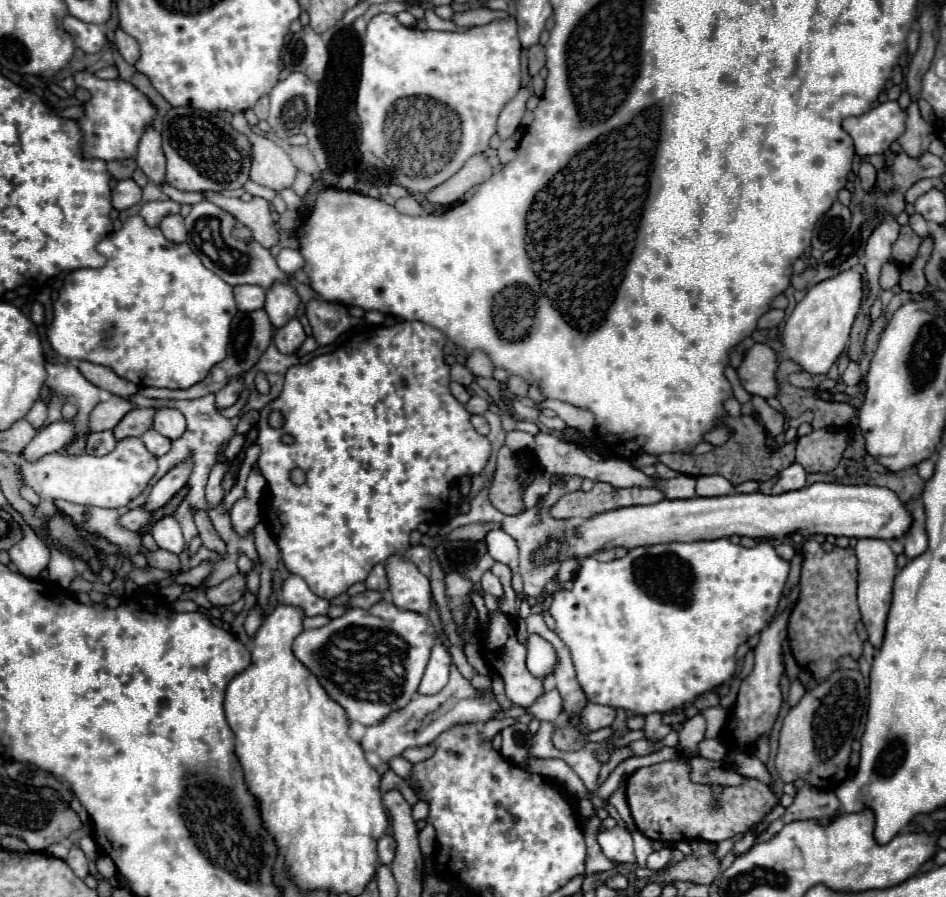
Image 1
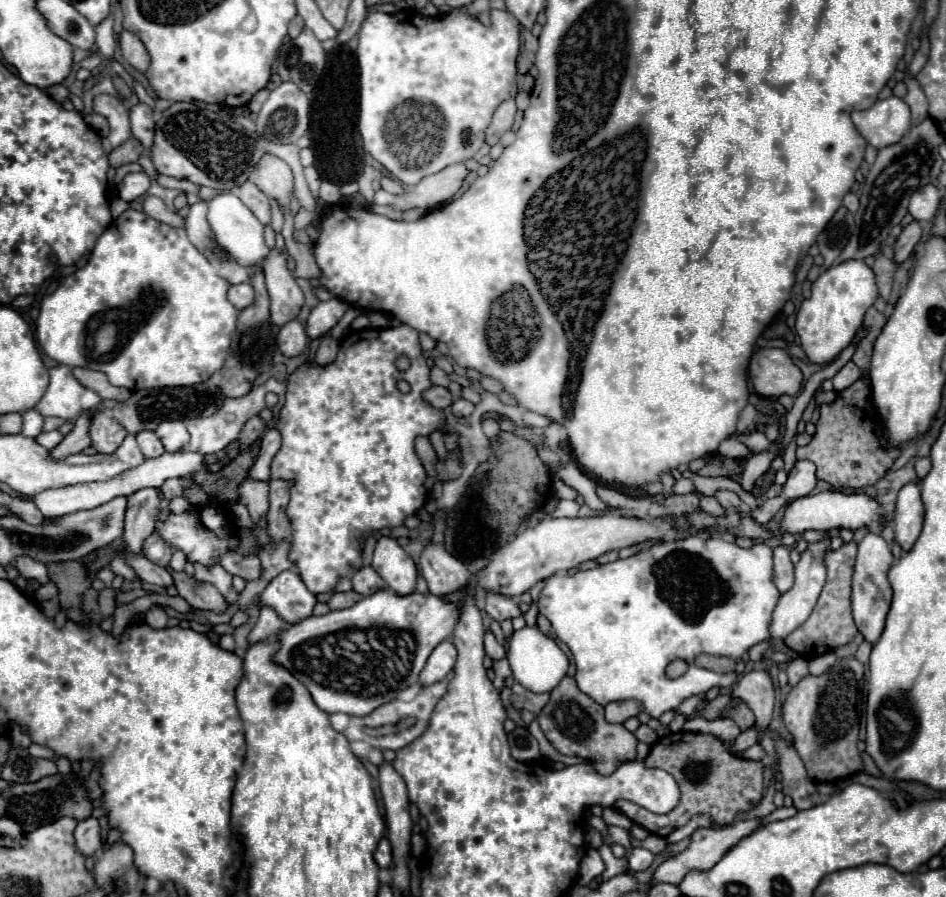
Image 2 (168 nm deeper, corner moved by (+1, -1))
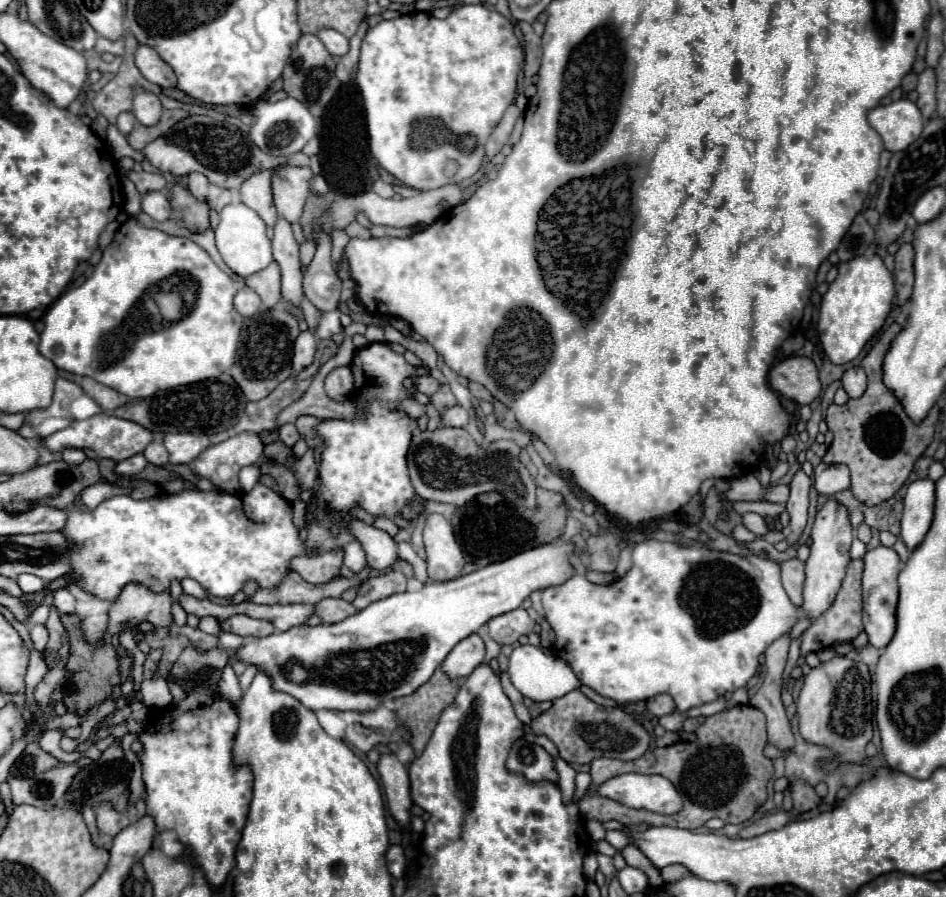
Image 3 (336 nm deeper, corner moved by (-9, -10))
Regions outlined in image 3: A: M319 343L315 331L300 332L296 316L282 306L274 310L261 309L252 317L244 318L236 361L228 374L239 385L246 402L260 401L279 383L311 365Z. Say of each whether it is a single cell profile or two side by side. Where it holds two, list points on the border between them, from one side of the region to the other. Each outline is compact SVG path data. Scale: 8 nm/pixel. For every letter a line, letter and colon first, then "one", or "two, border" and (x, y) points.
A: two, border (299, 331), (292, 347), (291, 372), (293, 374)

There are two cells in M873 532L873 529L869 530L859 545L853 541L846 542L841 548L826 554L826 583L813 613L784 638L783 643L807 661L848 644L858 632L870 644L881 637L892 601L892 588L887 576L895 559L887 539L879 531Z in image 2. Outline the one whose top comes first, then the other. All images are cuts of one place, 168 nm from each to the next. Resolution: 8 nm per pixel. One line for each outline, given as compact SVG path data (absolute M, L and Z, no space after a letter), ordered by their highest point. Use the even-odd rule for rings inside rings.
M873 529L869 530L858 545L851 594L854 622L858 632L864 636L864 641L870 644L877 642L884 630L892 601L892 588L887 576L889 569L895 562L887 539L883 538L879 531L876 531L876 534L873 532Z
M851 541L843 544L841 548L826 554L826 583L819 595L819 599L817 599L817 604L813 607L813 613L809 615L805 623L784 638L785 642L783 644L789 646L807 661L810 661L813 657L836 650L839 646L848 644L854 640L858 633L851 605L852 577L857 551L858 545Z

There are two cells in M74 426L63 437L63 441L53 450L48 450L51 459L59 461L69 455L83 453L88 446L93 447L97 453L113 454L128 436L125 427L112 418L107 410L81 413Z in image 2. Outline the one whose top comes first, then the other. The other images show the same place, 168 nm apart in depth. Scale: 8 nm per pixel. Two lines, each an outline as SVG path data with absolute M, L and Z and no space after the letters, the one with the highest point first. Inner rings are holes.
M92 411L89 427L91 447L97 453L113 454L125 441L128 432L108 411Z
M84 412L76 419L74 428L63 437L61 441L53 450L49 451L51 459L57 461L69 457L69 455L83 453L85 448L91 446L89 437L89 427L91 422L91 413Z

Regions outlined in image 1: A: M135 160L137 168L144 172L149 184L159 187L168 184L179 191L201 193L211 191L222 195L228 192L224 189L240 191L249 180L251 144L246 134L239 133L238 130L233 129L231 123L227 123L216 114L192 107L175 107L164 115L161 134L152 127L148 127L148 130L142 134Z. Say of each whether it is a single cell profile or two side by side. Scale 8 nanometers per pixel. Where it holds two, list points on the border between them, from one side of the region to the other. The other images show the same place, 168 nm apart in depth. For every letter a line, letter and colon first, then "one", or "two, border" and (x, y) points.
A: two, border (161, 134), (160, 138), (166, 168), (165, 180), (167, 183)

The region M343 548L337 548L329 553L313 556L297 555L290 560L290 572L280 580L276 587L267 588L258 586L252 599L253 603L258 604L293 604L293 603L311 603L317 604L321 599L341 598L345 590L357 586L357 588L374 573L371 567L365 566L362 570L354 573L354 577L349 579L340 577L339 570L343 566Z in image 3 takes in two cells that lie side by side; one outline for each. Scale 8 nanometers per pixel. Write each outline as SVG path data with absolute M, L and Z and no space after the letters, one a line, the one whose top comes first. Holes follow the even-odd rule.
M343 548L313 556L297 555L290 560L290 570L299 573L307 583L325 585L339 577L343 566Z
M367 565L359 572L354 573L354 577L351 579L339 576L338 579L325 585L313 585L307 583L299 573L290 570L288 575L280 580L279 584L276 584L276 587L258 586L250 601L258 604L317 604L321 599L341 598L345 590L353 586L358 588L373 573L371 567Z

